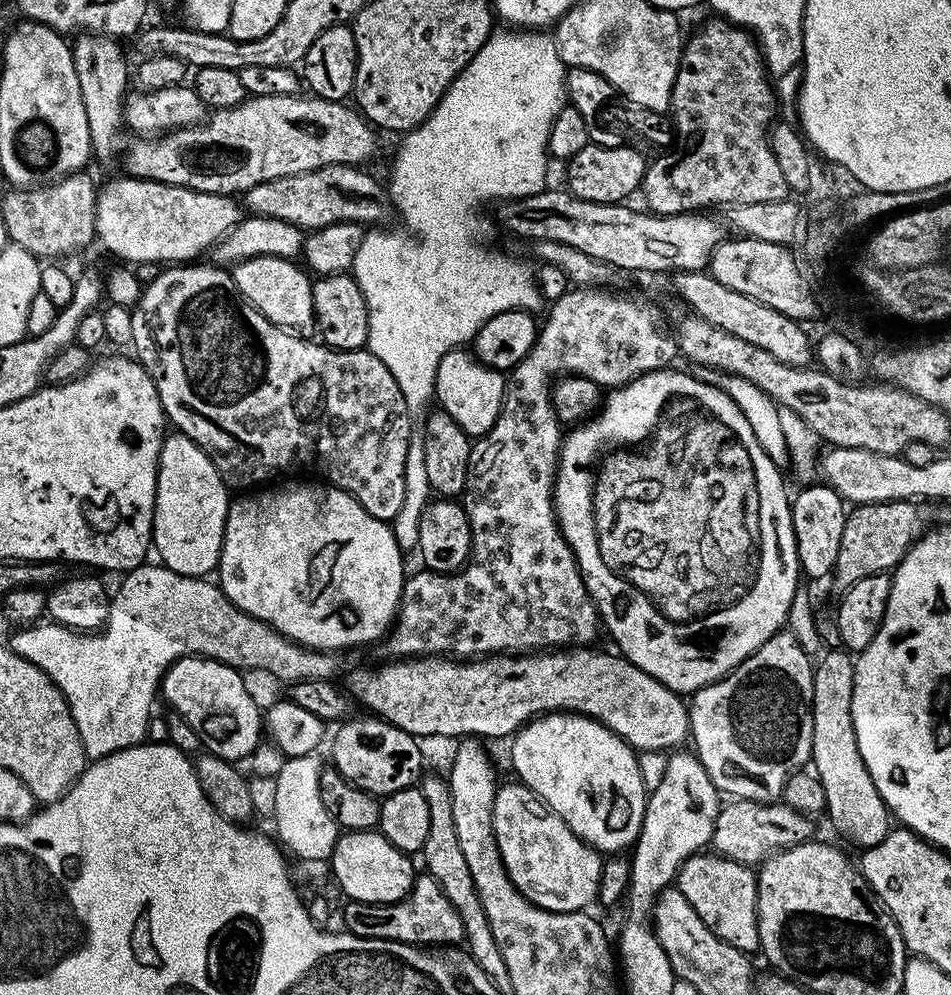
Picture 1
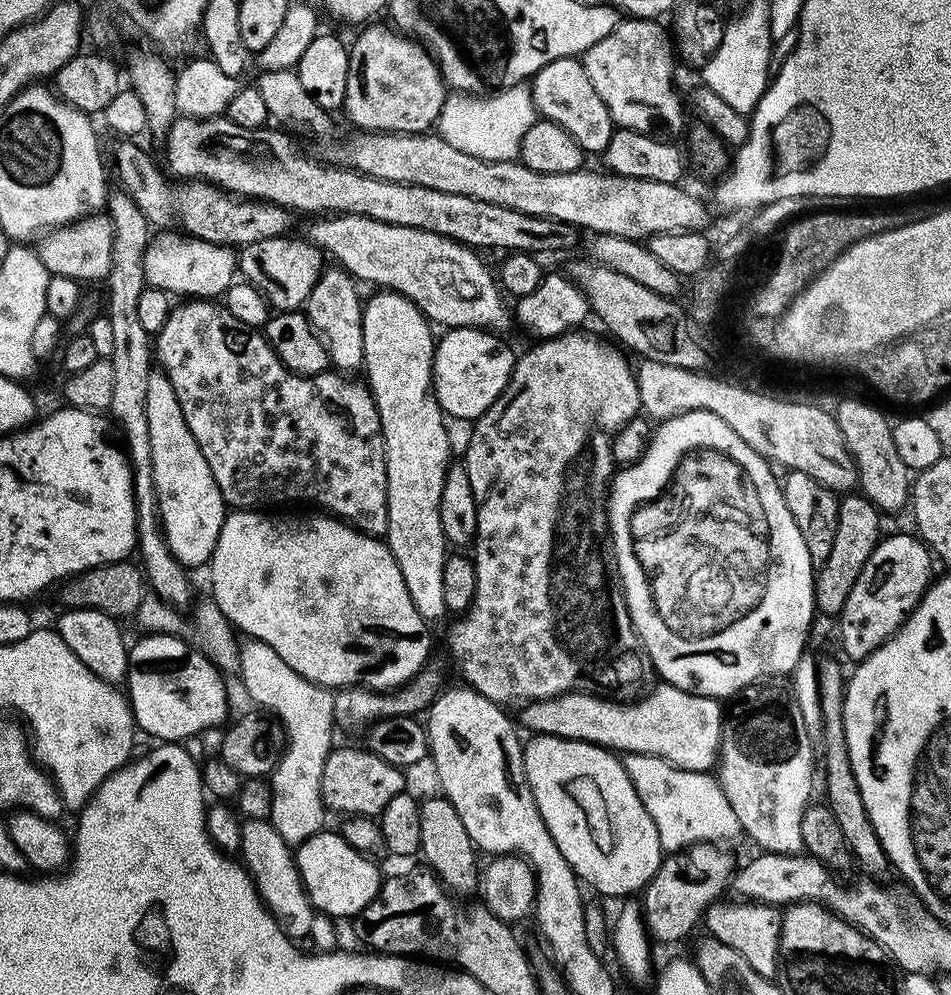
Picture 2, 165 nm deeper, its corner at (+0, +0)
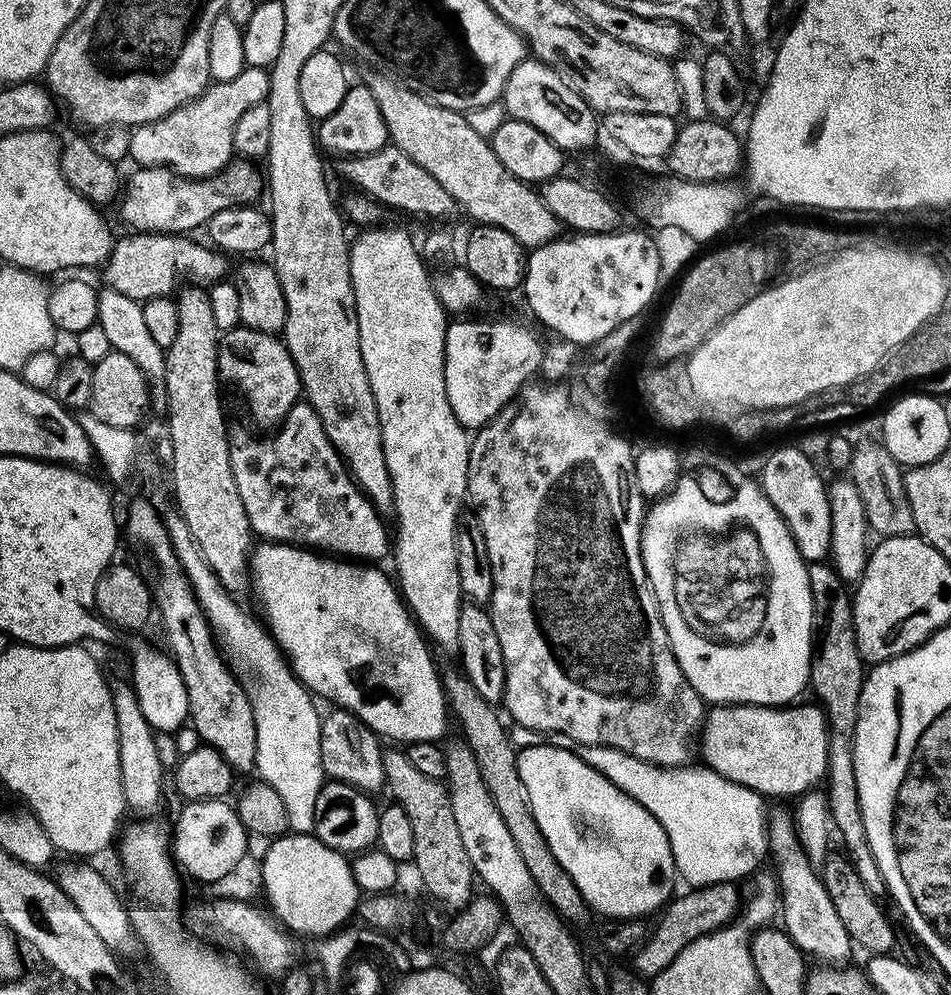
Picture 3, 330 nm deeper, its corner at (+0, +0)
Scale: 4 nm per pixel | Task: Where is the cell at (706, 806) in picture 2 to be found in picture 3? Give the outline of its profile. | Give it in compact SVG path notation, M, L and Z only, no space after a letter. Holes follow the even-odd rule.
M521 724L511 729L510 739L517 749L549 744L562 750L572 750L575 756L586 762L586 766L592 766L598 774L610 778L614 786L654 814L662 830L666 830L677 877L683 883L685 880L689 889L740 882L743 876L751 877L757 871L755 868L769 855L765 797L746 786L730 782L717 772L702 772L693 766L663 768L642 762L617 748L573 744L567 734L539 732Z

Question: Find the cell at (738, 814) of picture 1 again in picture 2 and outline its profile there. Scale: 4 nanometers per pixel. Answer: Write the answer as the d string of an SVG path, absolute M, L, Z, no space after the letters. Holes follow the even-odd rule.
M716 842L691 844L661 859L660 869L642 889L644 924L653 941L672 944L675 940L686 939L692 927L703 921L708 907L723 897L720 895L729 887L732 873L738 864L738 860L724 848L727 847Z

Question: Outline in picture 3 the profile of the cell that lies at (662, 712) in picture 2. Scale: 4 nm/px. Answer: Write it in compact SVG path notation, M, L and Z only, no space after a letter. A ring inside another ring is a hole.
M793 703L791 706L769 706L766 704L717 704L709 707L706 712L706 719L698 732L698 752L704 755L704 760L711 771L717 772L720 776L725 776L730 782L746 786L750 790L760 793L765 798L771 796L793 796L799 798L806 792L813 791L816 784L825 779L828 775L828 719L824 717L824 710L819 703L812 704Z

